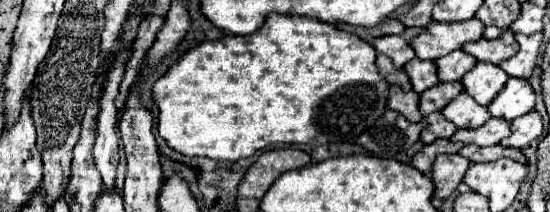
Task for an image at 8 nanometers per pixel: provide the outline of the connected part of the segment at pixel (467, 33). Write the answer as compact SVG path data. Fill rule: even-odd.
M477 18L467 22L431 22L421 34L411 38L415 56L419 60L435 60L445 56L467 42L479 40L483 34L483 24Z

